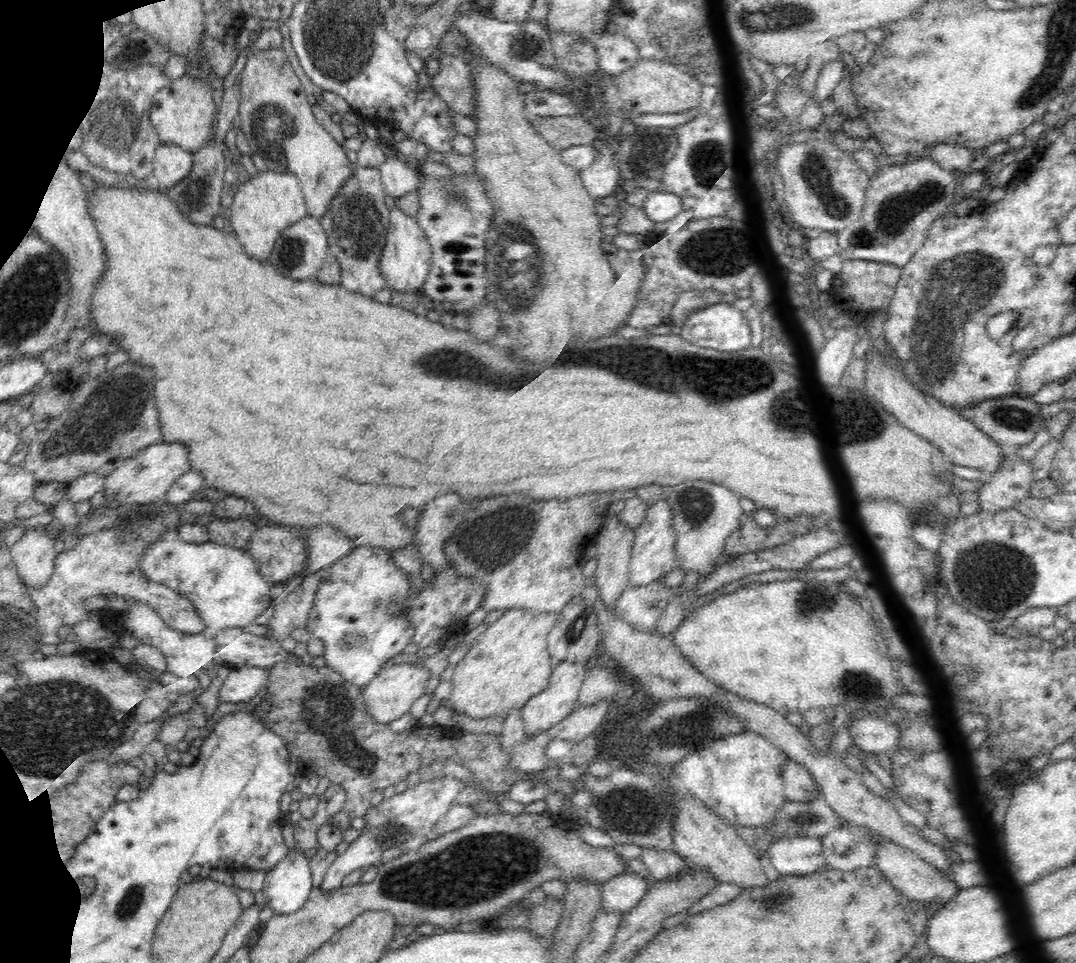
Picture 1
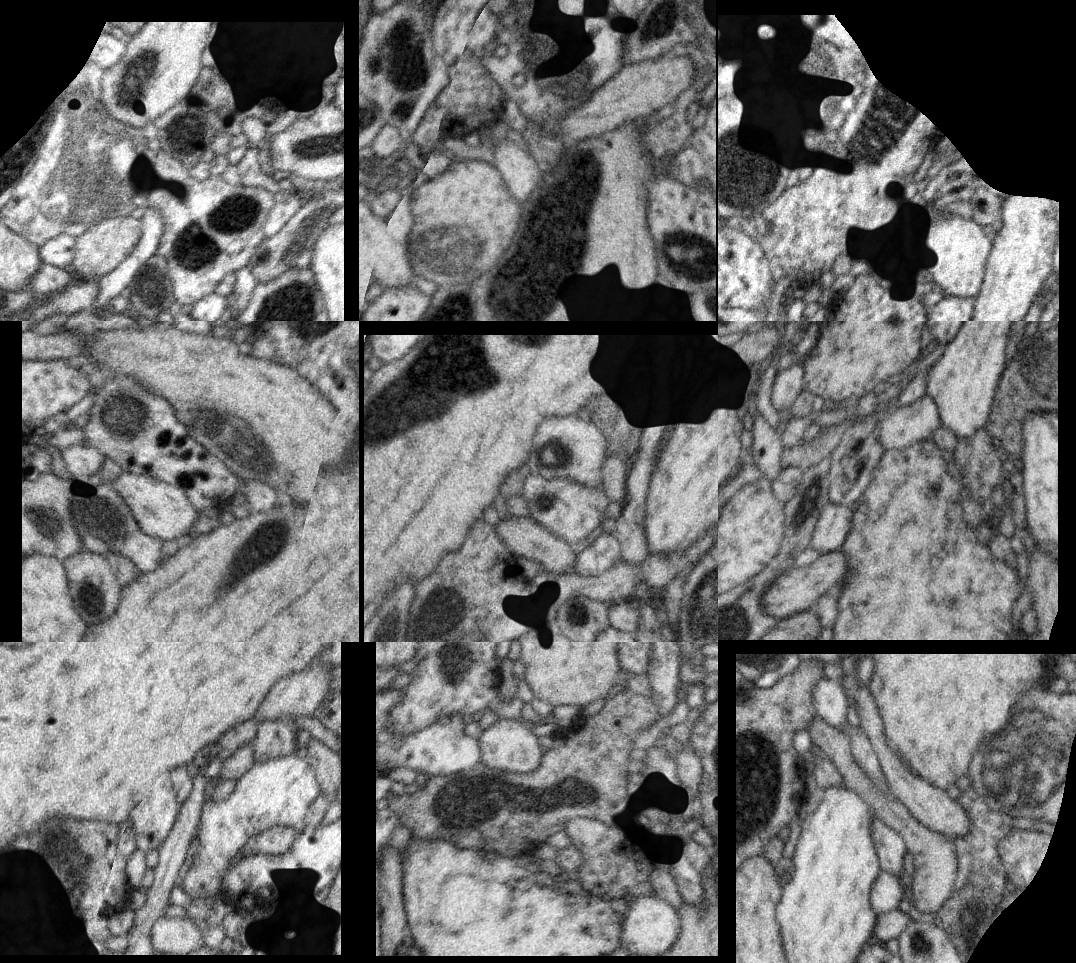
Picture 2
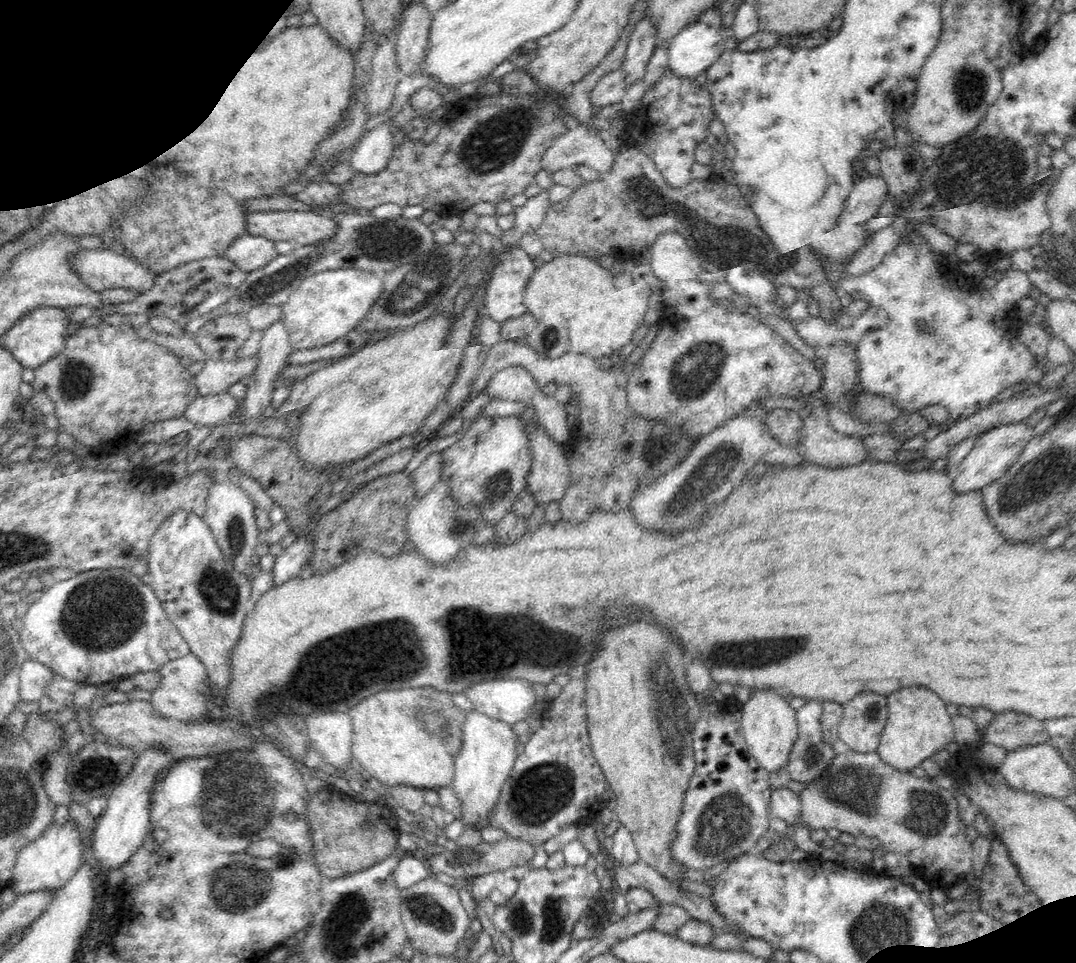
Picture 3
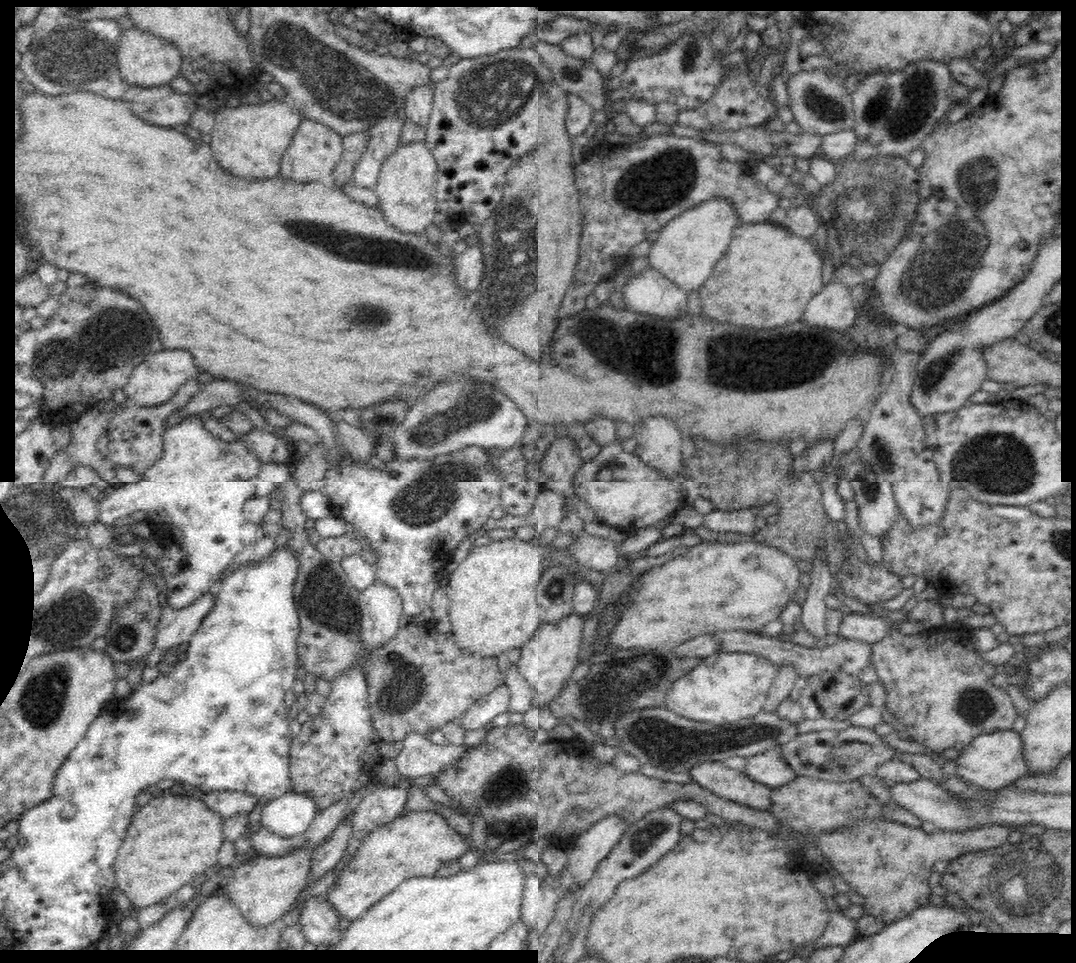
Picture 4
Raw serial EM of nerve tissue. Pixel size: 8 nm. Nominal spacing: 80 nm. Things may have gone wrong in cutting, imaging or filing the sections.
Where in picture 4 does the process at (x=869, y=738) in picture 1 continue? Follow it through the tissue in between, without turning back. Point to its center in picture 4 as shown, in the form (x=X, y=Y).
(x=871, y=629)

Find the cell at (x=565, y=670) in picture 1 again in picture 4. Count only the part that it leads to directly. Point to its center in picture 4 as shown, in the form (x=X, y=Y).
(x=540, y=674)

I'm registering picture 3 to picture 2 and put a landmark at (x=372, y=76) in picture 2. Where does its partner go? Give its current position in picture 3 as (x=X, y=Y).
(x=386, y=934)

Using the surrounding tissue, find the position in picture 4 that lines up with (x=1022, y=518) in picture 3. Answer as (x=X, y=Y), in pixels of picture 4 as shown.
(x=118, y=305)

